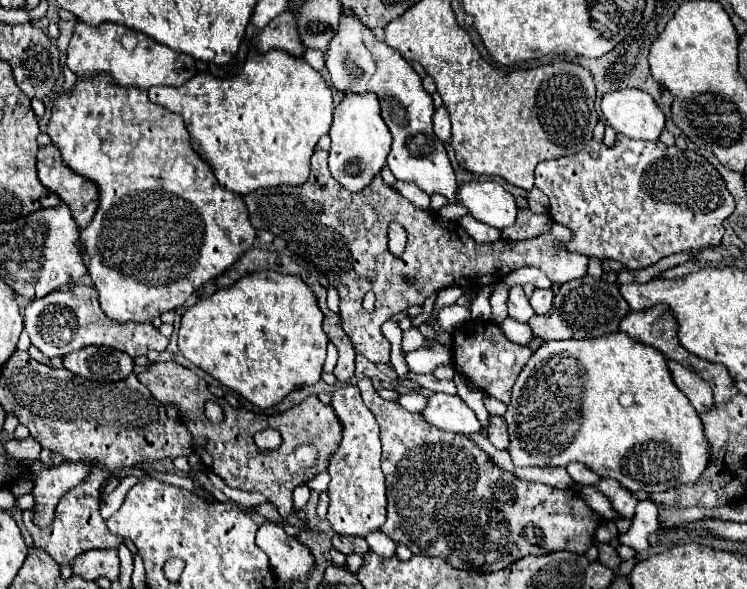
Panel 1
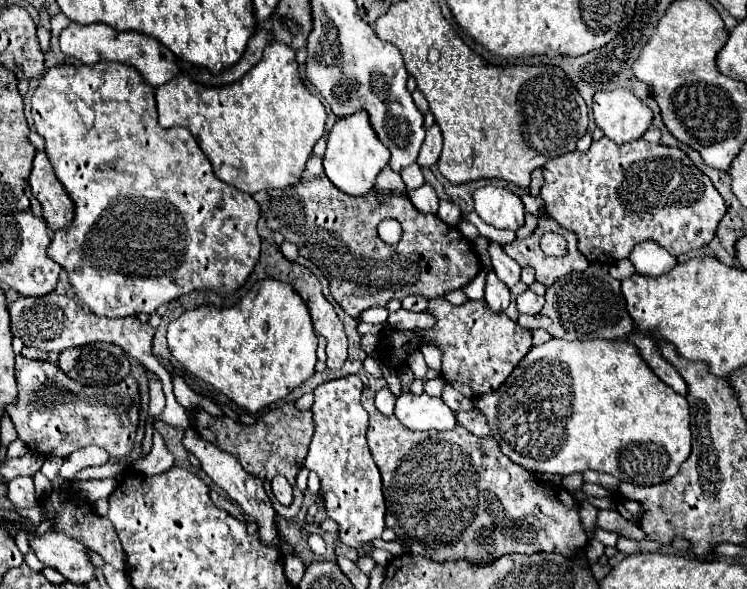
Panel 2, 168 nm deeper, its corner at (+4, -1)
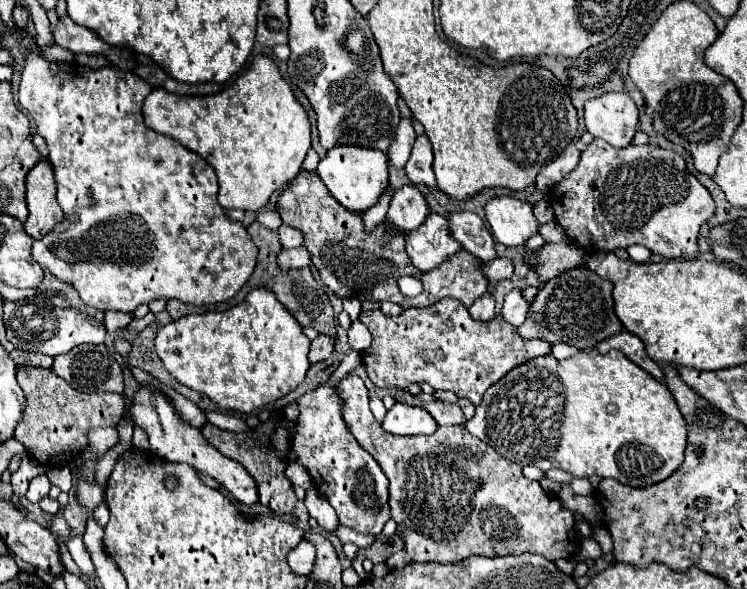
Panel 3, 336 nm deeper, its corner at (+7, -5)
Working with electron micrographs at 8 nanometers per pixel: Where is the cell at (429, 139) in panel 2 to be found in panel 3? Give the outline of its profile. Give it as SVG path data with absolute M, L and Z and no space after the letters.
M420 134L412 146L410 160L404 166L408 180L412 184L424 184L428 188L438 188L434 172L432 172L432 160L434 160L432 144L426 134Z

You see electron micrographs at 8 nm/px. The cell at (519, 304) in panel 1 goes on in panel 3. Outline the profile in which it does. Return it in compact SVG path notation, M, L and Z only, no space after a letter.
M448 212L446 218L450 222L452 236L462 244L464 250L472 252L474 256L482 258L484 262L490 262L498 256L494 250L494 240L478 214L474 214L474 212Z

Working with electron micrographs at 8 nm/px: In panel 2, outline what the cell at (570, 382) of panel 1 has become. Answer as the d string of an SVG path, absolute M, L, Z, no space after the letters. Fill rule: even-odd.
M553 338L547 344L533 346L511 372L507 382L497 392L479 396L475 406L487 416L491 436L499 442L501 452L515 464L537 474L567 476L573 472L597 470L613 474L621 482L655 486L671 480L691 454L687 400L673 388L667 388L667 384L643 364L639 350L627 340L567 342ZM533 434L561 434L567 438L547 444L549 448L559 448L559 452L549 452L553 456L547 456L539 452L541 444L533 444L537 442L533 440Z

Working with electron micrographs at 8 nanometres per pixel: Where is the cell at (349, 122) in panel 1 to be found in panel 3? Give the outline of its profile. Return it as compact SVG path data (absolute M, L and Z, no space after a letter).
M334 146L320 160L316 174L322 178L322 182L330 190L330 194L344 208L362 214L362 212L370 210L388 188L388 158L380 150L358 148L358 146Z

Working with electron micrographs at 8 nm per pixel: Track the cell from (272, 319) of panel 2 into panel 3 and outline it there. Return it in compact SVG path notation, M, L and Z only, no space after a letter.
M264 288L250 290L246 298L230 306L228 310L214 310L204 314L188 314L170 324L162 326L156 334L156 352L164 362L166 370L184 386L206 394L214 404L226 410L252 412L260 406L280 400L294 390L306 376L308 370L308 348L310 340L304 336L302 326L294 316Z

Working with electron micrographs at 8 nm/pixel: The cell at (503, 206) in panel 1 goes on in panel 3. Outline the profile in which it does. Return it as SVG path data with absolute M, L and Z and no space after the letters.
M508 196L492 198L486 204L486 218L494 238L510 248L524 246L526 240L540 230L540 222L532 214L532 206Z

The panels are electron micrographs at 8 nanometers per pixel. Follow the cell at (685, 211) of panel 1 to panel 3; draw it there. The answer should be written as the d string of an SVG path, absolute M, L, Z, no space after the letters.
M592 140L580 156L578 166L560 182L556 184L548 200L554 208L554 216L558 224L566 230L568 238L586 252L608 250L614 252L616 248L628 248L630 244L642 244L652 254L662 258L686 258L696 256L698 246L696 238L700 226L712 218L714 200L710 192L686 170L684 158L672 150L664 150L658 146L636 146L630 144L626 148L612 148L604 140Z

